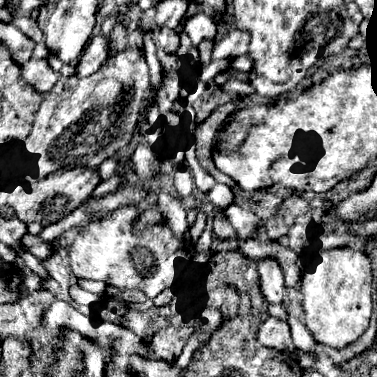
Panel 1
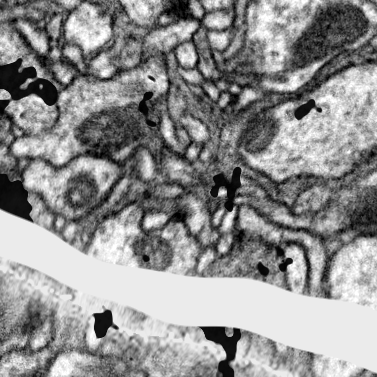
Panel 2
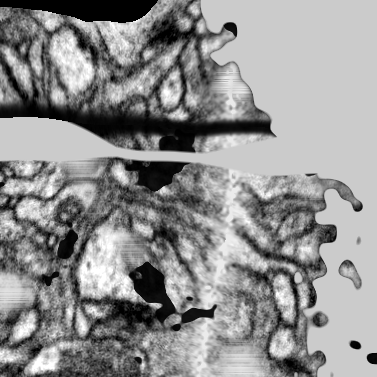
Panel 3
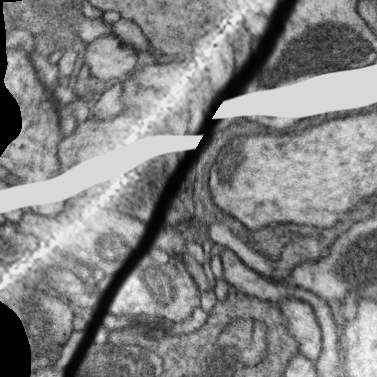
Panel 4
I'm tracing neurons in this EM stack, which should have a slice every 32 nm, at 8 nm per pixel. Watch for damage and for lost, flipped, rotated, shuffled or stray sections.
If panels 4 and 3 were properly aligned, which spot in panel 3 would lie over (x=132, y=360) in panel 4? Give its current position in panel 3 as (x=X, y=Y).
(x=115, y=354)

